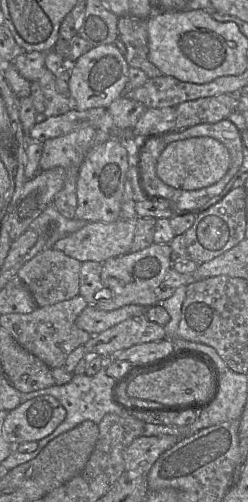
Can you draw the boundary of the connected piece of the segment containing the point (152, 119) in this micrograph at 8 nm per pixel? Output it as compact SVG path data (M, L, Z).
M175 107L148 108L132 128L132 135L139 139L149 134L165 134L174 130L175 121Z

